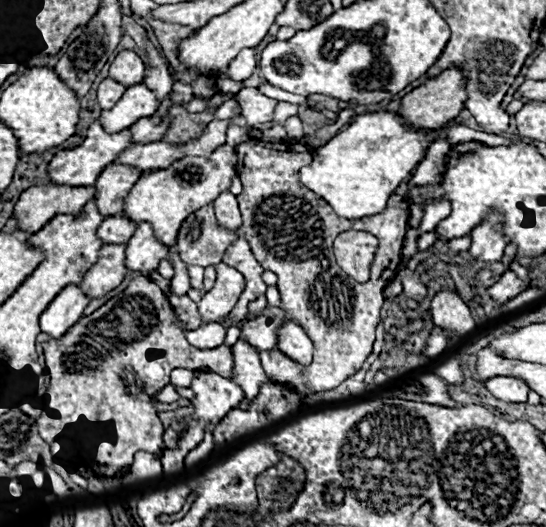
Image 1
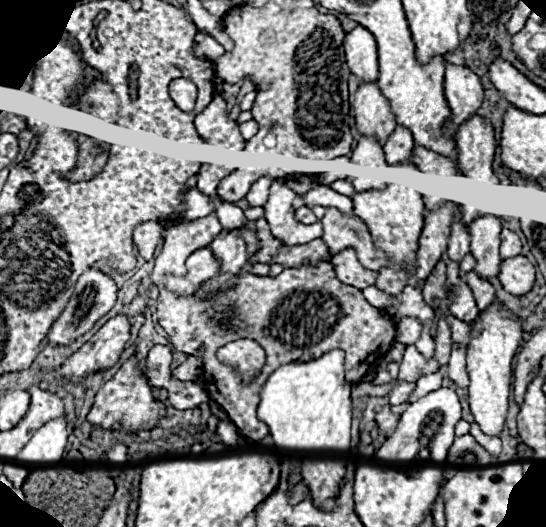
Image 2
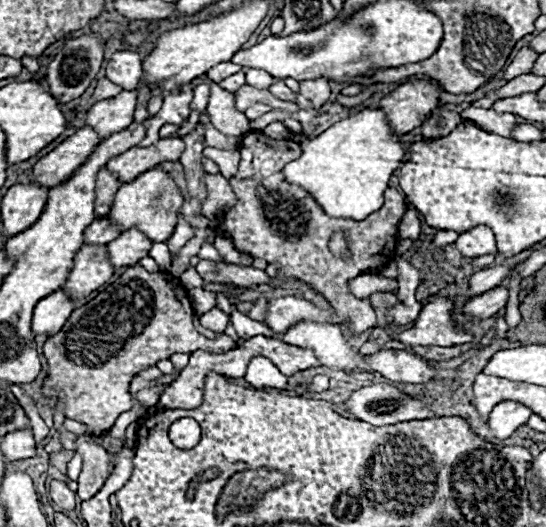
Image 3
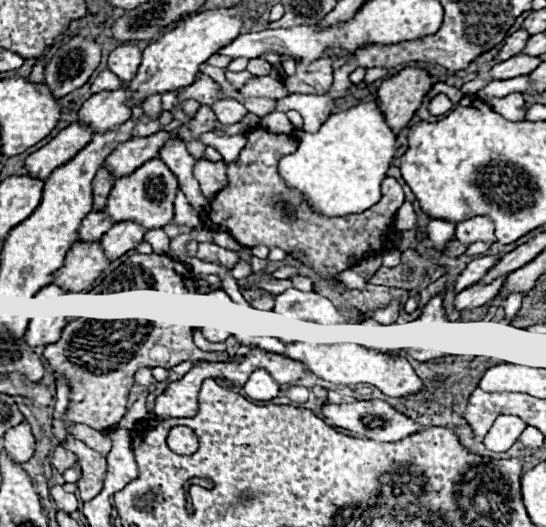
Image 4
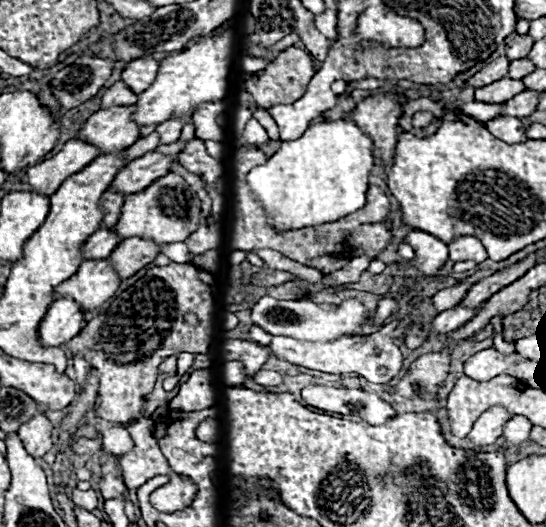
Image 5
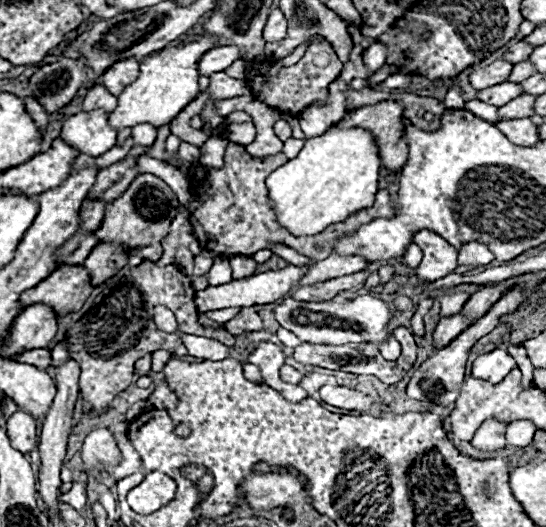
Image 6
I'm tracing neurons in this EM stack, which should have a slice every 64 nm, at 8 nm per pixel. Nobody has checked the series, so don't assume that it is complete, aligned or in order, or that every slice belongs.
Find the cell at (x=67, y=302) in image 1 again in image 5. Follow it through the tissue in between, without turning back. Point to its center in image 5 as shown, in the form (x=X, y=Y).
(x=63, y=321)

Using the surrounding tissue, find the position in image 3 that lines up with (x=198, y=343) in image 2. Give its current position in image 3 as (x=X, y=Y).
(x=360, y=291)

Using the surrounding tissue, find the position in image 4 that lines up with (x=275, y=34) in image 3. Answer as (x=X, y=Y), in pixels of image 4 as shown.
(x=276, y=23)

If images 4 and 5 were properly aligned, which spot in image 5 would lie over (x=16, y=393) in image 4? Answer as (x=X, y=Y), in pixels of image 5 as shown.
(x=34, y=389)

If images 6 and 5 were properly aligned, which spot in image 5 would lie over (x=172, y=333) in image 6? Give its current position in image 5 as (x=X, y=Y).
(x=199, y=333)

